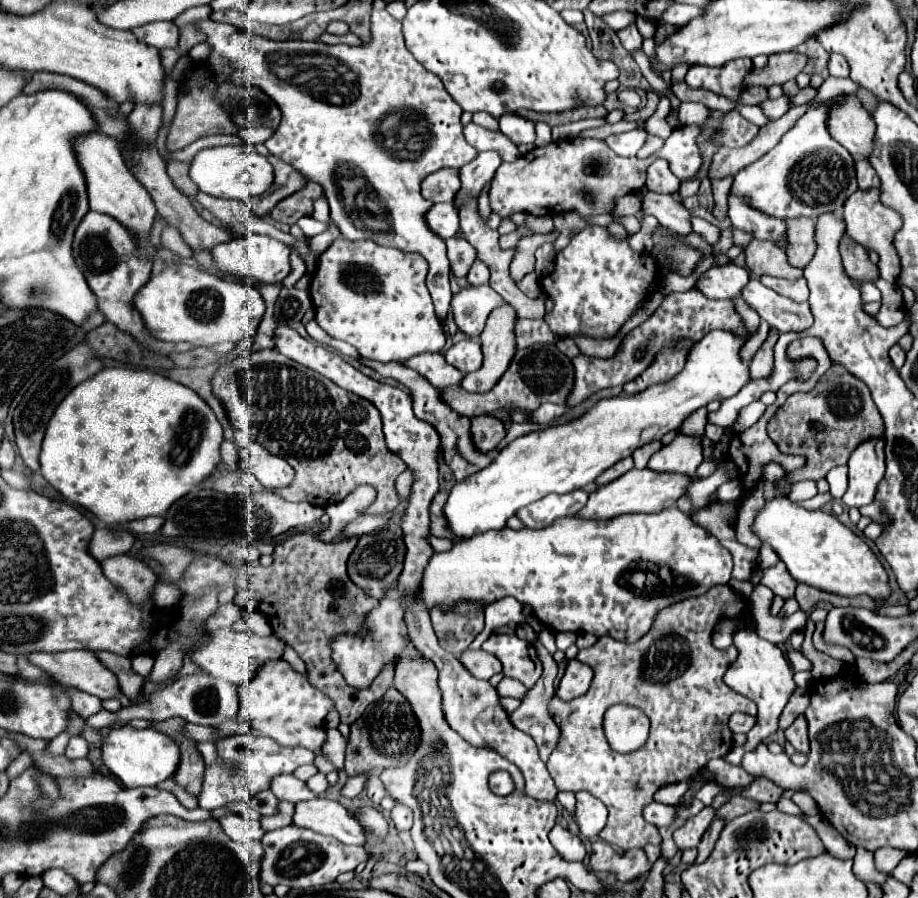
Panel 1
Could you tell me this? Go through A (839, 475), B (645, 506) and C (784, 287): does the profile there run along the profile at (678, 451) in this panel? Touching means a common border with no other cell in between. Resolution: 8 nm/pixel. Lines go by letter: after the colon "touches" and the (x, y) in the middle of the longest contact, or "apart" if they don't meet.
A: apart
B: touches (670, 471)
C: apart

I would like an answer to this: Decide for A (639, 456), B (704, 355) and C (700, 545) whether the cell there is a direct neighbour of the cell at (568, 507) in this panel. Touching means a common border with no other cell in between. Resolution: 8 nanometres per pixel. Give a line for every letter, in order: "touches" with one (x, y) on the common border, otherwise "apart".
A: apart
B: touches (545, 496)
C: touches (551, 523)

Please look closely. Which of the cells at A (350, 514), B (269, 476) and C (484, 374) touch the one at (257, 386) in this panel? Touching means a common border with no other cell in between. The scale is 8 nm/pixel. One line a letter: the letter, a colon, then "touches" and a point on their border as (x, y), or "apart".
A: touches (354, 491)
B: touches (291, 468)
C: apart

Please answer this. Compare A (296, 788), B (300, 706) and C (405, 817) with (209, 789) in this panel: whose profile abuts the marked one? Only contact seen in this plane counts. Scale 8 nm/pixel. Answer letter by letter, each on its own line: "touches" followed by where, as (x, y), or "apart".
A: touches (276, 777)
B: touches (273, 740)
C: apart

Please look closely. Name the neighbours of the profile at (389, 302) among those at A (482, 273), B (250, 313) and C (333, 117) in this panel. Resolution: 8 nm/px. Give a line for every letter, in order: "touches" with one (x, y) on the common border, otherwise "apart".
A: apart
B: apart
C: touches (395, 248)

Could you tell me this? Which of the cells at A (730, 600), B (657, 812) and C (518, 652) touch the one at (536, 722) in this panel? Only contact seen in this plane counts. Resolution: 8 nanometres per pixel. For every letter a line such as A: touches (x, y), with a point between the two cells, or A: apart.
A: touches (554, 725)
B: apart
C: touches (539, 663)

